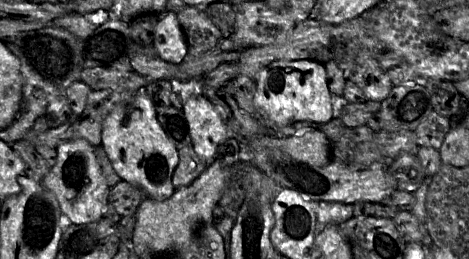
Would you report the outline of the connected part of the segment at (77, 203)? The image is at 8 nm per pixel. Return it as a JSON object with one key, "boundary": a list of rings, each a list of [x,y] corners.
{"boundary":[[[74,139],[58,145],[56,151],[56,163],[42,180],[43,186],[54,194],[70,223],[80,225],[98,221],[104,216],[110,187],[97,162],[95,147],[84,139]]]}

